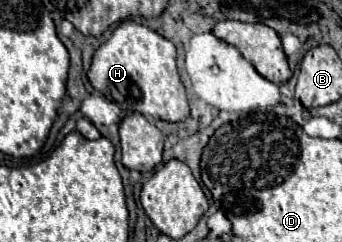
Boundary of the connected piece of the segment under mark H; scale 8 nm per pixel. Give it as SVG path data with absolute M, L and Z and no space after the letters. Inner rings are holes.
M132 19L122 21L92 57L90 85L124 111L138 111L164 121L184 121L190 115L186 89L176 69L176 47L166 37Z

